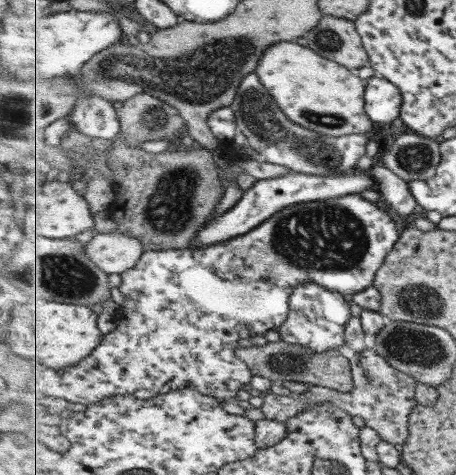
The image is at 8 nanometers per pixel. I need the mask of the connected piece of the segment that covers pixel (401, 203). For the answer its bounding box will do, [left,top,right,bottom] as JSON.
[371,153,420,216]

